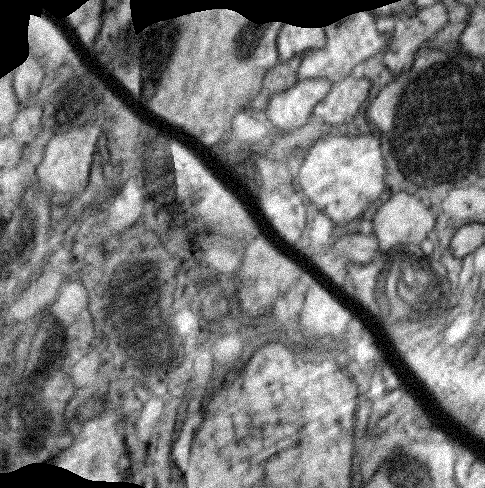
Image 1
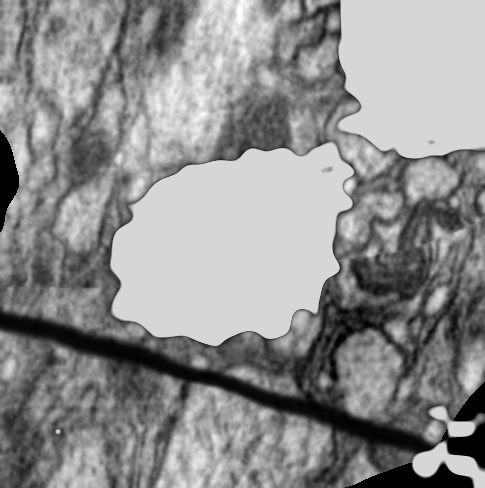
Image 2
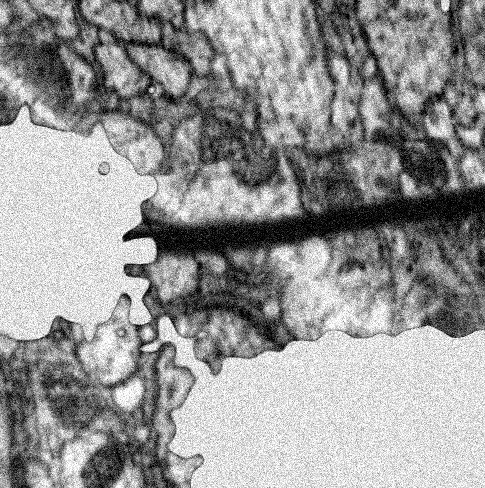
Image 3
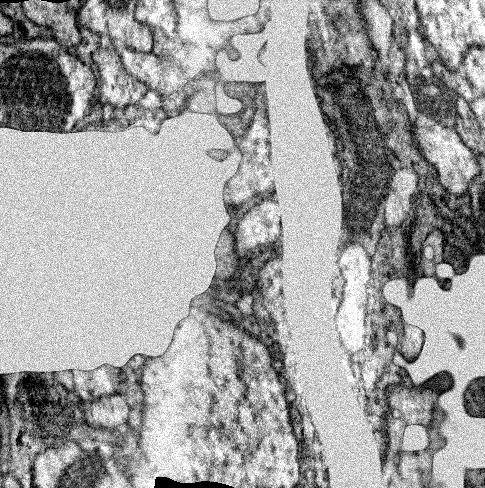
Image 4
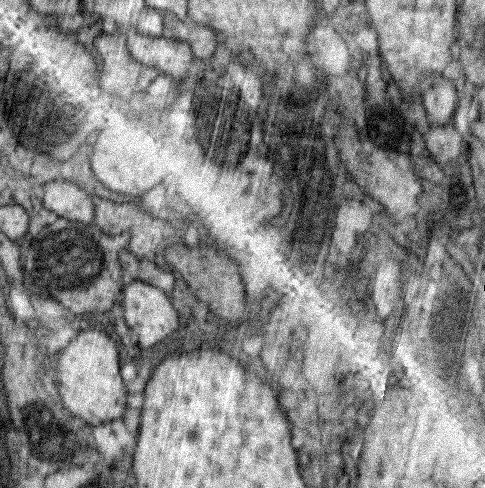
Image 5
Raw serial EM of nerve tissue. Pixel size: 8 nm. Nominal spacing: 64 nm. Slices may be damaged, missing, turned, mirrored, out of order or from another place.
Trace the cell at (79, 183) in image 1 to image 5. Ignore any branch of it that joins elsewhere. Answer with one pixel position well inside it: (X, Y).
(388, 177)

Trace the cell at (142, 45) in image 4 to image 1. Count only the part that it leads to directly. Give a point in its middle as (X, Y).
(350, 40)

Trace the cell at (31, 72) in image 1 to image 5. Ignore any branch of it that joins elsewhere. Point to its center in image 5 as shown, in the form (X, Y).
(439, 97)

